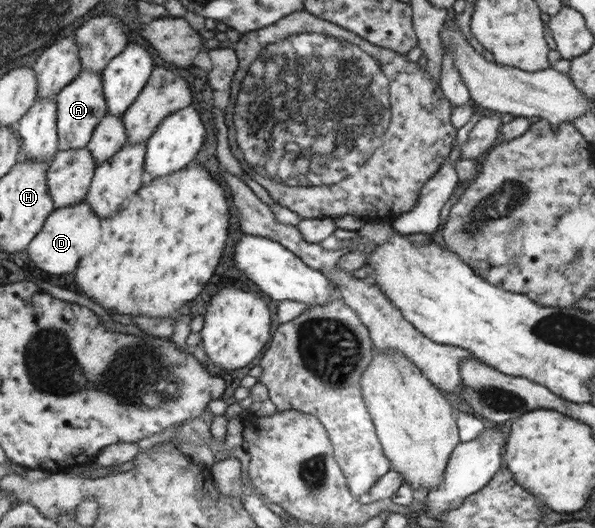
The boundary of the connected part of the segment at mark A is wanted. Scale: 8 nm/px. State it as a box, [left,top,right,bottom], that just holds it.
[56,68,108,150]

